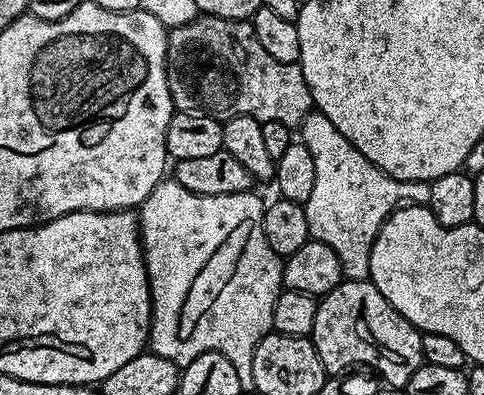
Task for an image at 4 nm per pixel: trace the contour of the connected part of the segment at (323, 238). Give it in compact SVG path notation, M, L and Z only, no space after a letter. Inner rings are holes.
M311 110L300 124L300 142L316 161L316 186L312 197L304 204L311 239L320 241L340 257L342 274L346 279L370 277L372 245L386 223L386 218L402 207L425 207L430 202L430 185L420 181L400 181L384 173L360 149L356 149L324 117L320 110Z

